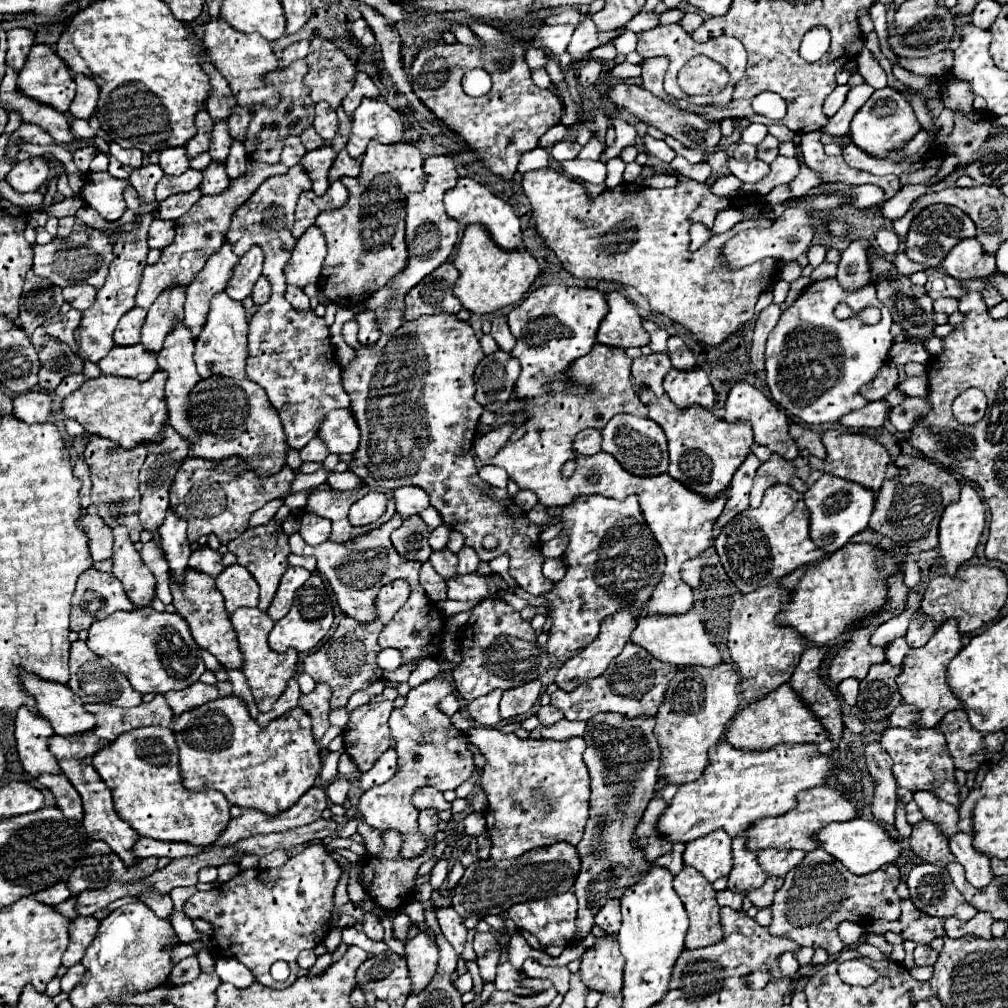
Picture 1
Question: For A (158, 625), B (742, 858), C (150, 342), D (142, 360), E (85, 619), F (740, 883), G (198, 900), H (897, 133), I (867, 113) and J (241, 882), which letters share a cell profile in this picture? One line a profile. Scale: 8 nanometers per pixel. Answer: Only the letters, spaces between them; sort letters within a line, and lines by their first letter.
A
B F
C
D
E
G J
H I

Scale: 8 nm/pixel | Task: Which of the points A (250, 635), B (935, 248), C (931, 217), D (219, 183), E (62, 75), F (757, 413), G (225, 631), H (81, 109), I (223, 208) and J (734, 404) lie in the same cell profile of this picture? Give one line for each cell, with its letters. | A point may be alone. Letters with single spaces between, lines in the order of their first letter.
A
B C
D
E
F J
G
H
I

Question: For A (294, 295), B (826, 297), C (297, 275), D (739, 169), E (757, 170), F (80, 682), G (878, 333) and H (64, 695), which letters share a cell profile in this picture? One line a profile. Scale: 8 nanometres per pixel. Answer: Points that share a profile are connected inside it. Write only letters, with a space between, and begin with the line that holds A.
A
B G
C
D E
F
H

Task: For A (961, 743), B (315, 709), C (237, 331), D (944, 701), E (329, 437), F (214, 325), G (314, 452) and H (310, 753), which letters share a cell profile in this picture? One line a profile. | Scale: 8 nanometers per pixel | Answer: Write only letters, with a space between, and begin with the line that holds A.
A
B
C F
D
E
G
H

